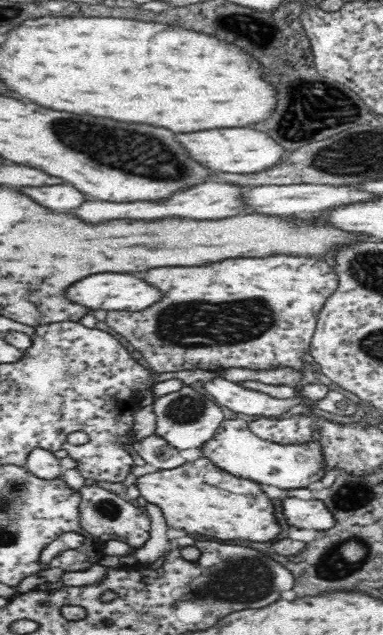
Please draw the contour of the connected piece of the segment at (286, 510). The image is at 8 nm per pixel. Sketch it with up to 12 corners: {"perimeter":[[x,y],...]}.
{"perimeter":[[283,499],[288,526],[325,531],[336,524],[316,499]]}

